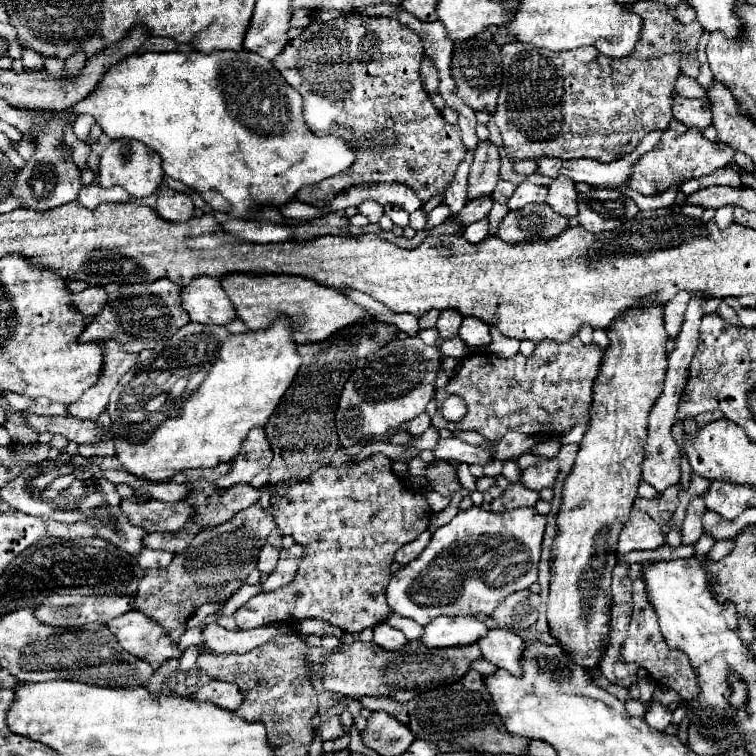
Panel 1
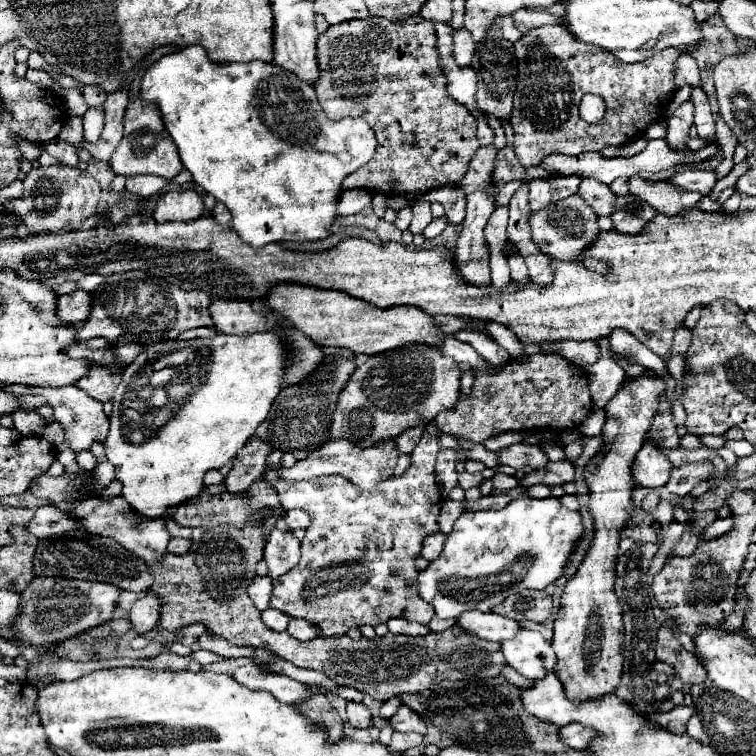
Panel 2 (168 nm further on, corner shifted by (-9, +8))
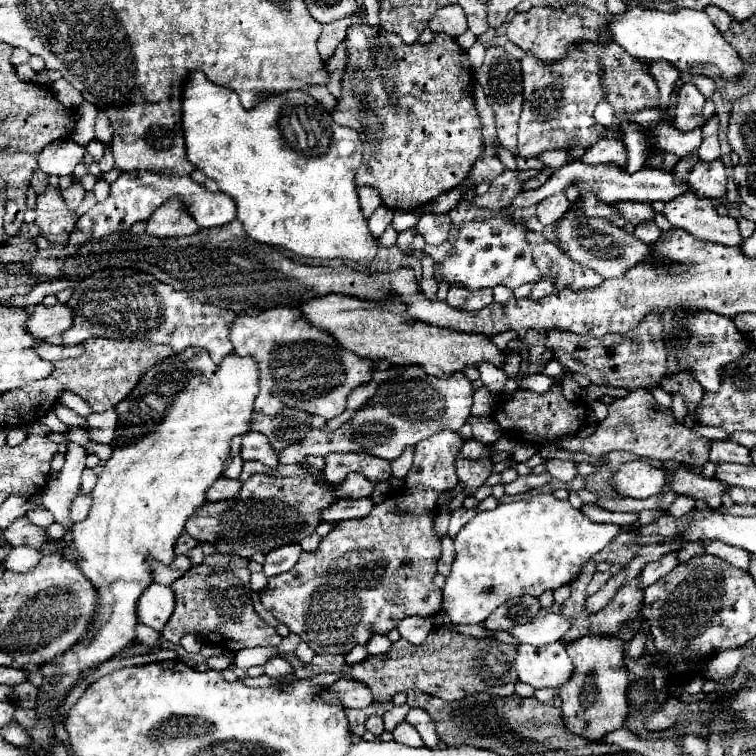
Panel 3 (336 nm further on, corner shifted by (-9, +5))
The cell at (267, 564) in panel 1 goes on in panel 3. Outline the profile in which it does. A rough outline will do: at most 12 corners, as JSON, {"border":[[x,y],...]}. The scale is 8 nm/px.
{"border":[[300,544],[266,554],[264,574],[288,572],[300,558]]}

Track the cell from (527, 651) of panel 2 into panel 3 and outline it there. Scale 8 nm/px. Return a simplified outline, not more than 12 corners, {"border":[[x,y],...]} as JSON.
{"border":[[560,642],[520,644],[520,682],[558,688],[574,670]]}

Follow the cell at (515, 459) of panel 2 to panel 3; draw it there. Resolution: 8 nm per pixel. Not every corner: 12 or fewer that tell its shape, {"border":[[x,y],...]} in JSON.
{"border":[[544,460],[554,478],[568,482],[576,476],[574,462]]}

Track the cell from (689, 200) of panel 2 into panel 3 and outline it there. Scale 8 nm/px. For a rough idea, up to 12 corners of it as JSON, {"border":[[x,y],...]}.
{"border":[[694,190],[666,202],[664,218],[704,242],[742,246],[722,218]]}

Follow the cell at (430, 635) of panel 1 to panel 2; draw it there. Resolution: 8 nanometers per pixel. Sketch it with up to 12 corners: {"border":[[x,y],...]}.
{"border":[[466,611],[458,625],[486,639],[512,639],[520,623],[496,613]]}

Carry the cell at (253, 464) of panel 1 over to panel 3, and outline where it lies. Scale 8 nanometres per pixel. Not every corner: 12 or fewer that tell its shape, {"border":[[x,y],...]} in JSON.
{"border":[[220,476],[206,492],[206,500],[234,498],[242,488],[236,478]]}

